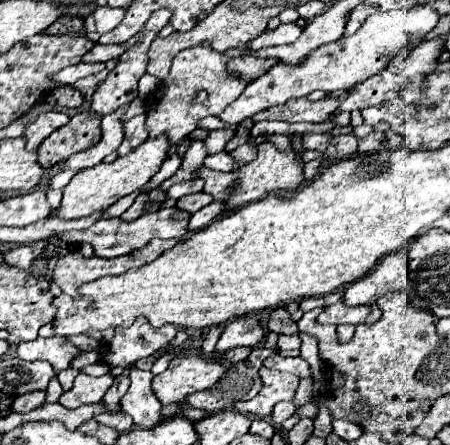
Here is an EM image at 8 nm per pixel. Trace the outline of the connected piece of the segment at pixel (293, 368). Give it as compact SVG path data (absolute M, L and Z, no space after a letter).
M274 354L274 356L270 356L270 358L264 360L264 366L280 370L280 372L290 372L290 374L296 374L300 378L312 376L310 374L310 366L308 366L308 362L304 358L286 358L286 356Z

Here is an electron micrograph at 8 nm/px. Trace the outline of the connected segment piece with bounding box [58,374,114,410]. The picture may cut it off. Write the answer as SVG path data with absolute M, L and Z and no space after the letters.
M78 374L74 380L74 386L68 392L62 392L60 396L60 404L66 408L78 408L80 404L92 404L92 402L100 402L102 396L106 394L106 390L112 386L114 376L106 374L100 378L92 378L88 374Z

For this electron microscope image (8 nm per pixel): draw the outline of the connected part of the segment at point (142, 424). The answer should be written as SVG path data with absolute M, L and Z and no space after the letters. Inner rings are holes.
M132 368L130 372L130 388L122 398L122 412L130 414L134 424L142 429L154 428L162 419L160 400L154 398L152 392L152 374ZM148 374L148 380L146 380Z

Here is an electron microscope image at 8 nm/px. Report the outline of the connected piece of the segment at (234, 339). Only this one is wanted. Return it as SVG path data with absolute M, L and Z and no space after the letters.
M248 314L244 318L234 318L232 322L226 324L226 328L216 344L216 350L226 352L236 346L252 346L254 348L262 338L264 338L264 330L258 322L258 316Z

